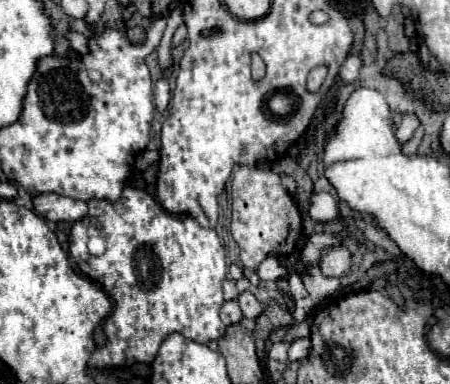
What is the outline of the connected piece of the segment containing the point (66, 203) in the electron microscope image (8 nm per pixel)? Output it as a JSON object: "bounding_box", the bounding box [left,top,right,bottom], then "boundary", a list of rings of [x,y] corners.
{"bounding_box":[33,193,87,223],"boundary":[[[41,193],[33,197],[35,211],[49,221],[69,221],[75,223],[87,215],[87,203],[77,201],[57,193]]]}

